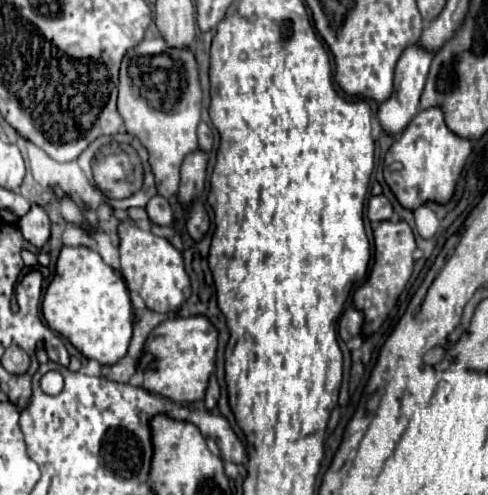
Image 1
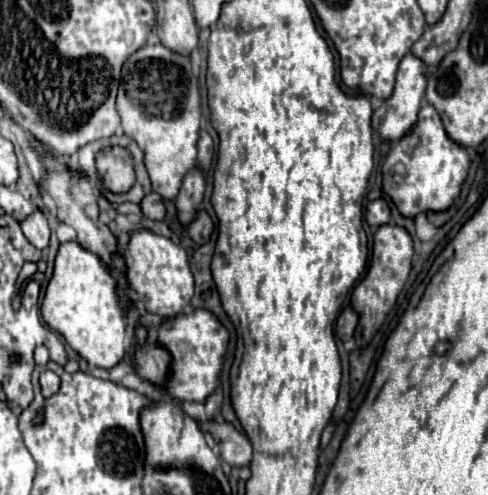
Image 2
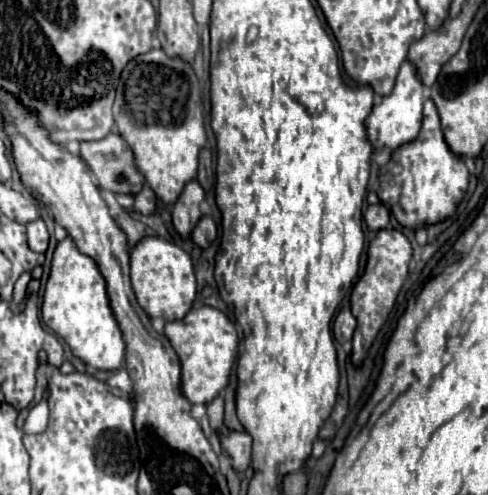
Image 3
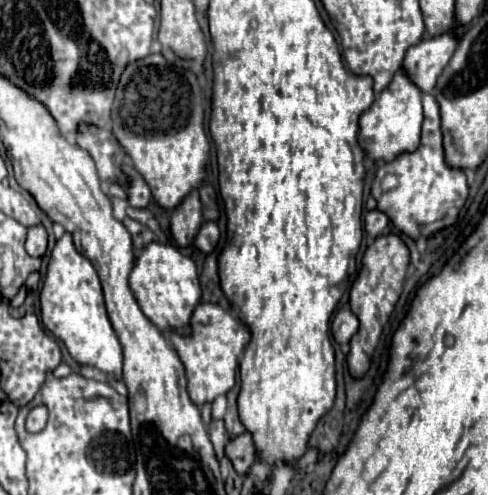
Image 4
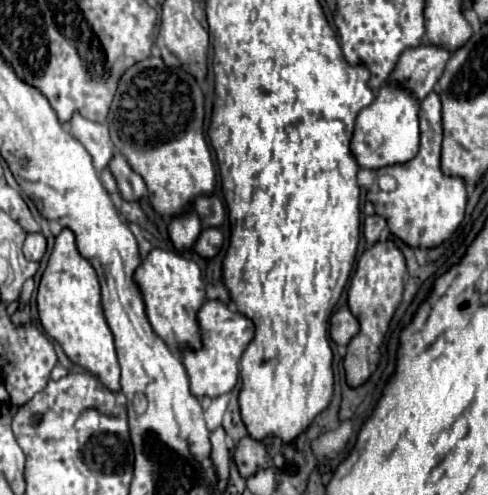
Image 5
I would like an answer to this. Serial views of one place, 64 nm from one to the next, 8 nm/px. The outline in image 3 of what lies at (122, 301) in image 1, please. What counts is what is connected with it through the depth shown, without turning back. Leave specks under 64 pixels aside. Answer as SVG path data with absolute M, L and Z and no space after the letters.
M70 236L56 246L40 312L46 326L60 334L72 352L86 364L98 370L118 370L122 366L126 344L110 308L106 280L100 274L96 262L82 254Z

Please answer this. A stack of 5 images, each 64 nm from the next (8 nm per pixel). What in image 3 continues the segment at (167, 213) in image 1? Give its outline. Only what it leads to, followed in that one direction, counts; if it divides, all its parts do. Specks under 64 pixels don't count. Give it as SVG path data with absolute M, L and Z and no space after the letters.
M144 186L142 192L134 196L134 210L140 214L156 212L156 194L150 190L150 186Z

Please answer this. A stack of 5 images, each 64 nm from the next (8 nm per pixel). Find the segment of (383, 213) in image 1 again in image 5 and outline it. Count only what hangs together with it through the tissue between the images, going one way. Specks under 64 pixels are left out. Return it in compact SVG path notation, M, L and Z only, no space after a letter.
M378 214L366 216L366 220L364 220L364 238L366 238L368 244L378 242L384 230L386 230L386 220L382 216L378 216Z

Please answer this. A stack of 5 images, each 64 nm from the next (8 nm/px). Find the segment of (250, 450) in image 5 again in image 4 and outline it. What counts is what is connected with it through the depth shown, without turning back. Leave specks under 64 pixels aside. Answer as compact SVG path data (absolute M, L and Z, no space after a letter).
M248 432L228 440L226 444L226 456L232 460L234 470L244 476L248 472L248 468L252 466L256 452L254 452L254 444L252 444L252 436Z

